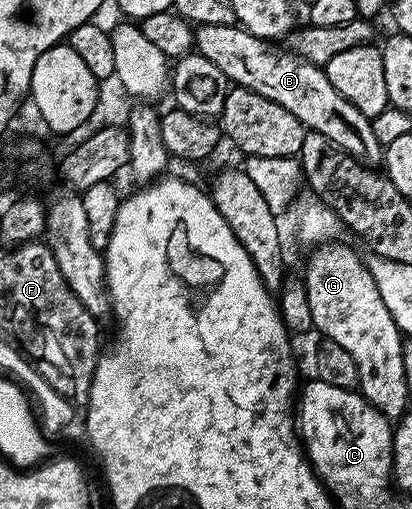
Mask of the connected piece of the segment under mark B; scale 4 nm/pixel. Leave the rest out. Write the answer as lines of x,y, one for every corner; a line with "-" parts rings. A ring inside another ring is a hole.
200,25
195,31
196,54
213,62
230,84
246,87
275,105
283,105
306,129
323,133
334,145
344,149
352,159
360,159
366,165
377,165
383,159
383,143
377,140
374,124
325,75
322,68
292,50
280,51
280,46
255,37
240,25

